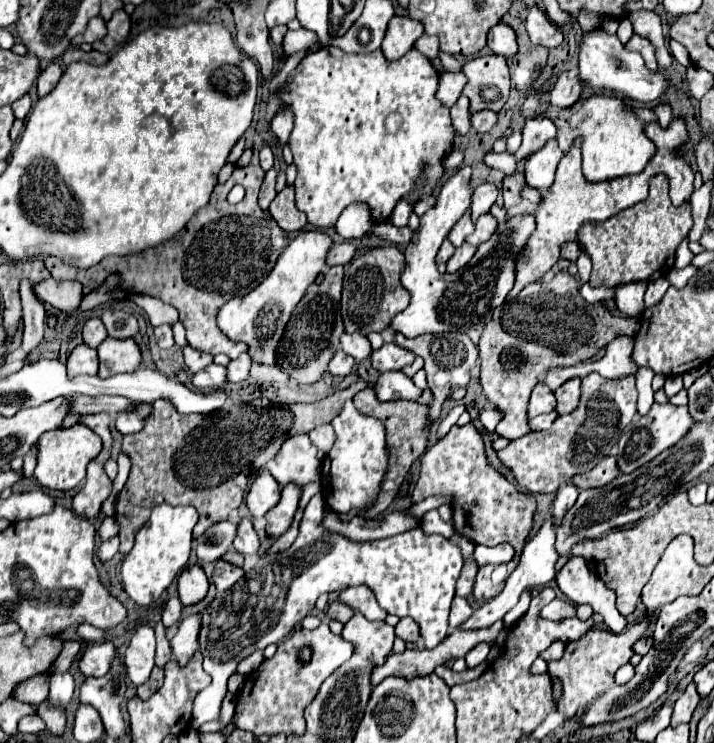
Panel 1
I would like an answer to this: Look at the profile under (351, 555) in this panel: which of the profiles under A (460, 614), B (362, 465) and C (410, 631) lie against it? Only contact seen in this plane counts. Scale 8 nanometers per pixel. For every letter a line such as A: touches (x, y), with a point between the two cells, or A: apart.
A: touches (448, 613)
B: touches (324, 498)
C: touches (414, 621)

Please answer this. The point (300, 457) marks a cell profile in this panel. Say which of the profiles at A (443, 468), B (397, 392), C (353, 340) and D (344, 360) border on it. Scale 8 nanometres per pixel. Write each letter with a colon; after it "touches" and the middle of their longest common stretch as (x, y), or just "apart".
A: apart
B: apart
C: apart
D: apart

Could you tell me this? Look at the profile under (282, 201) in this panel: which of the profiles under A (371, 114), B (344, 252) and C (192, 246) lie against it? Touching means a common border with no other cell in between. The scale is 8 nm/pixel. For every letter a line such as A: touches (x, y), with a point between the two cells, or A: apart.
A: touches (297, 205)
B: apart
C: touches (276, 222)

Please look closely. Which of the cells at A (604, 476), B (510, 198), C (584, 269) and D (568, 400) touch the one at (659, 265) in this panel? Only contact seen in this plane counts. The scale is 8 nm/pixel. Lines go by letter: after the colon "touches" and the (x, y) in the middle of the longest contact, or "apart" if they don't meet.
A: apart
B: apart
C: touches (590, 261)
D: apart

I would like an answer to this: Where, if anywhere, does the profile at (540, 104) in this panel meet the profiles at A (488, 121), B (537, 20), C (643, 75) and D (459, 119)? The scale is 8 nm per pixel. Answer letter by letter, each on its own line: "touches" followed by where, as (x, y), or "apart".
A: apart
B: apart
C: touches (612, 95)
D: apart

